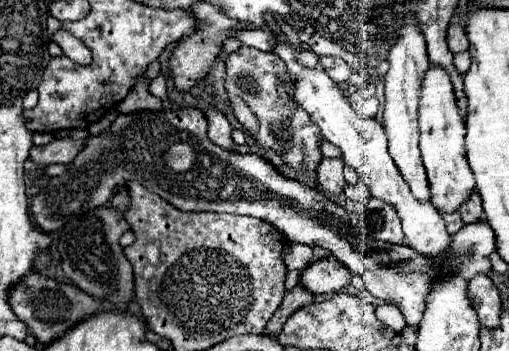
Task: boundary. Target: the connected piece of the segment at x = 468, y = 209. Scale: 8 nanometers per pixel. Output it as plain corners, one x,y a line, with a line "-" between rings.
474,190
470,194
470,200
466,200
466,204
462,204
462,208
458,210
462,220
468,224
468,222
476,222
482,218
482,200
480,200
480,194

